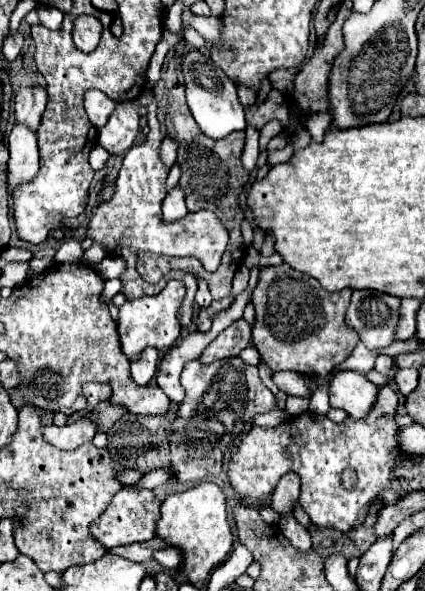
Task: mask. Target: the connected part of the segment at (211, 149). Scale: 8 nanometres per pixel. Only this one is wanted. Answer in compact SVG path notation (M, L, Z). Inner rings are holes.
M179 99L179 101L181 103L175 103L167 109L167 119L169 119L167 121L167 135L179 143L177 163L181 165L181 171L183 171L179 185L185 191L187 209L189 211L209 209L209 211L217 213L221 223L229 231L229 243L227 243L227 249L222 256L219 269L213 273L207 273L201 265L193 265L193 263L197 263L195 259L173 259L171 269L175 269L175 267L185 269L185 271L193 273L195 277L201 277L209 285L213 299L223 299L231 293L233 275L239 269L239 265L243 261L243 253L245 253L243 237L241 237L243 211L239 209L239 195L249 179L249 173L245 171L245 167L241 163L241 153L245 147L245 131L237 131L237 133L229 135L227 139L213 141L207 135L203 135L203 131L197 127L197 123L195 123L191 111L187 109L187 105L183 103L183 99Z

